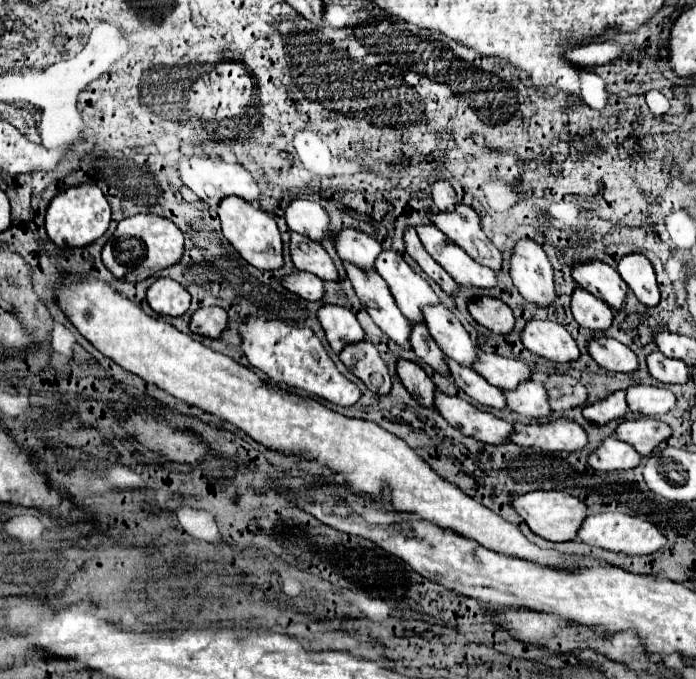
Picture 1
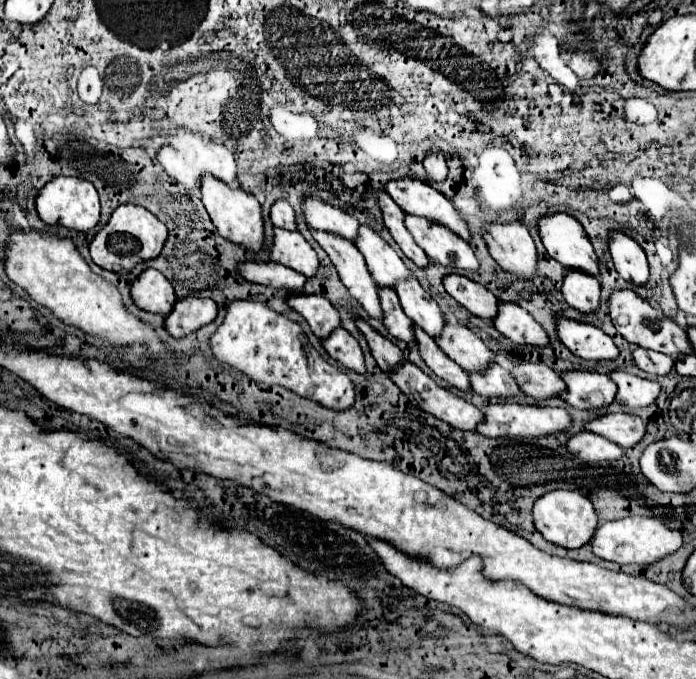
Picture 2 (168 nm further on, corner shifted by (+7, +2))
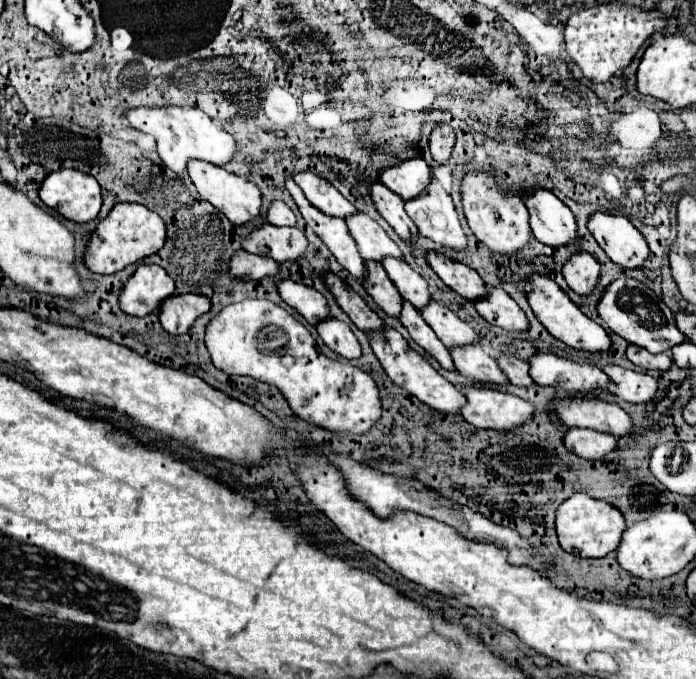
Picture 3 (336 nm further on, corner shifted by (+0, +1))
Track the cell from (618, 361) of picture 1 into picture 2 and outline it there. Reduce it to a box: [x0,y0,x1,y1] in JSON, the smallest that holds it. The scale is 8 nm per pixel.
[555,315,619,361]

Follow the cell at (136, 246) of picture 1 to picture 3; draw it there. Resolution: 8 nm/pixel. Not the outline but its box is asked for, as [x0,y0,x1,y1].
[84,202,166,274]

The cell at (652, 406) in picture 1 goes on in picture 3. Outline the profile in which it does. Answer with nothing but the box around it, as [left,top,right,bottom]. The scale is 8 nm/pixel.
[602,366,658,402]

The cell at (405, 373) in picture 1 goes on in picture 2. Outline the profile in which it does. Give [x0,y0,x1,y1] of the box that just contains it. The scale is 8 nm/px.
[357,319,403,373]

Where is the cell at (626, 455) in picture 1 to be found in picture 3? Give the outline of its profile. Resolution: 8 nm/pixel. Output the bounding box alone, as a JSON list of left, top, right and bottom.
[564,428,618,460]

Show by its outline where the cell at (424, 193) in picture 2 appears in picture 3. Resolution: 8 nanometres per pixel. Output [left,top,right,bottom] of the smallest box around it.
[380,158,432,200]

